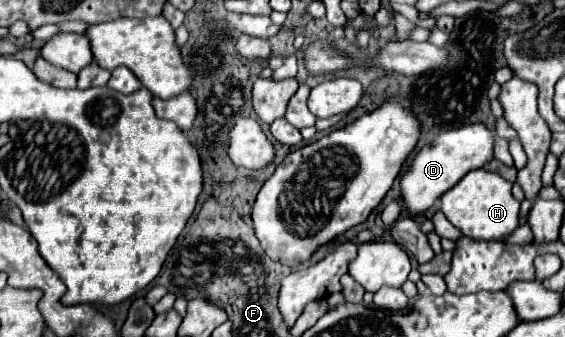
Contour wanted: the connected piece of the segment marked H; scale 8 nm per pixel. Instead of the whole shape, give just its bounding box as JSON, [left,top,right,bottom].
[441,169,519,241]

